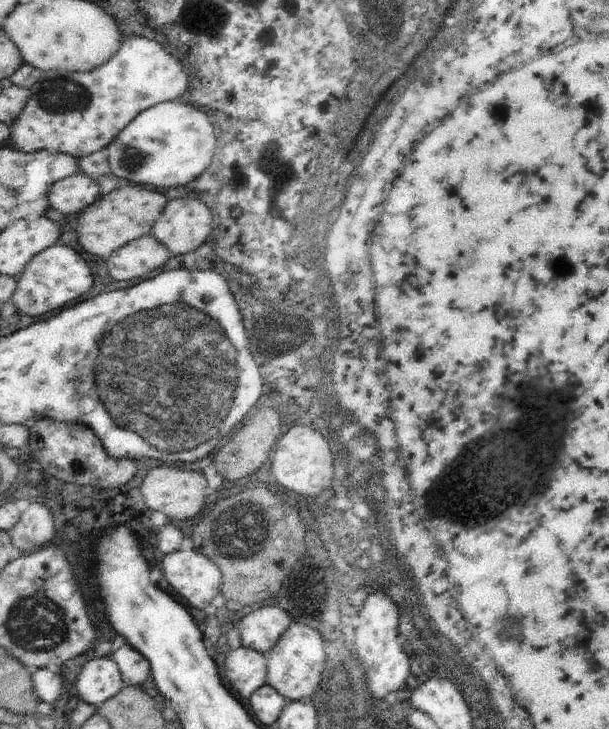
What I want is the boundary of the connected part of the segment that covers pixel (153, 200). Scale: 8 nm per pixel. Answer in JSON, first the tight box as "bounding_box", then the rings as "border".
{"bounding_box":[77,185,169,260],"border":[[[138,185],[116,188],[108,195],[102,196],[100,200],[97,208],[92,208],[91,212],[84,211],[78,216],[77,230],[84,251],[106,260],[112,252],[142,236],[149,235],[169,204],[164,194],[146,190]]]}

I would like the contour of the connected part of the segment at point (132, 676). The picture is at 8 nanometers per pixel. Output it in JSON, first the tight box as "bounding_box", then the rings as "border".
{"bounding_box":[109,644,151,687],"border":[[[124,644],[114,654],[109,655],[122,674],[122,681],[125,686],[142,687],[146,680],[149,680],[151,674],[150,662],[148,658],[138,654],[132,646]]]}

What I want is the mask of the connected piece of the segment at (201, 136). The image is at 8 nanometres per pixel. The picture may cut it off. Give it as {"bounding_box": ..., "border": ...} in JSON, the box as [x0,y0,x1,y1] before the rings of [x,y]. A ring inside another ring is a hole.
{"bounding_box":[107,102,216,189],"border":[[[160,102],[140,112],[107,147],[109,170],[131,183],[172,189],[198,179],[212,163],[216,136],[208,116],[190,103]]]}

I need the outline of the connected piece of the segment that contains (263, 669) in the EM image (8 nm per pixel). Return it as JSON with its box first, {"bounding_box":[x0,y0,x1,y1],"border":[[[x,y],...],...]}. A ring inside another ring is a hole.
{"bounding_box":[220,647,267,702],"border":[[[241,647],[230,651],[220,662],[226,674],[226,678],[223,678],[225,685],[245,702],[266,684],[267,662],[265,654],[250,648]]]}

